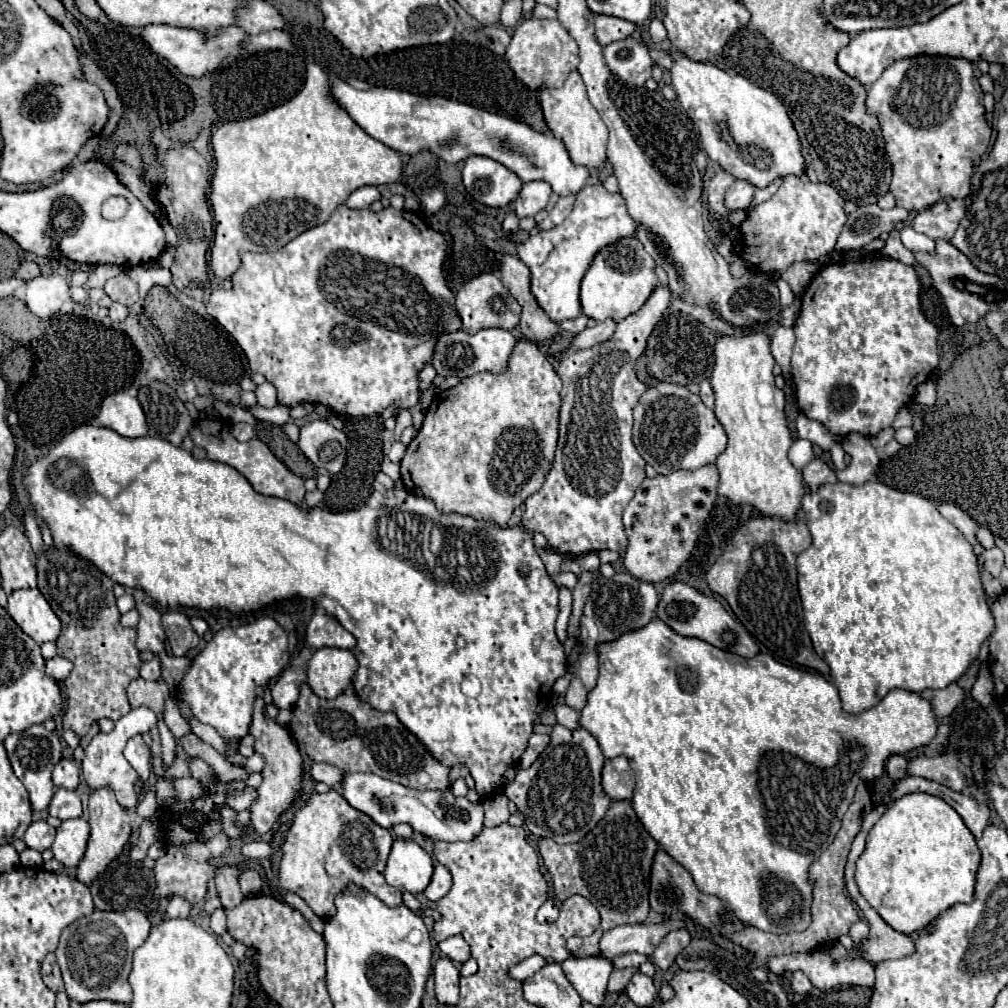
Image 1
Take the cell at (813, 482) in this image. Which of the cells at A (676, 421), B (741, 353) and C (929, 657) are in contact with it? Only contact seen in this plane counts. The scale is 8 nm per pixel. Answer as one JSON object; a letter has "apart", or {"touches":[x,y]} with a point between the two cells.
{"A":"apart","B":{"touches":[803,481]},"C":{"touches":[820,486]}}

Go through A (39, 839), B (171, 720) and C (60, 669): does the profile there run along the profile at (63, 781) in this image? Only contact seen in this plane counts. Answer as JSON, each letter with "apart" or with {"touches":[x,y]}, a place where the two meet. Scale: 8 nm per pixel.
{"A":"apart","B":"apart","C":"apart"}

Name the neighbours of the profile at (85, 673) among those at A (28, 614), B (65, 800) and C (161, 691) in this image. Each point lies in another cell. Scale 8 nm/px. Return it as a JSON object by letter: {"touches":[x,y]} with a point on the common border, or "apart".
{"A":{"touches":[53,611]},"B":"apart","C":{"touches":[126,692]}}

